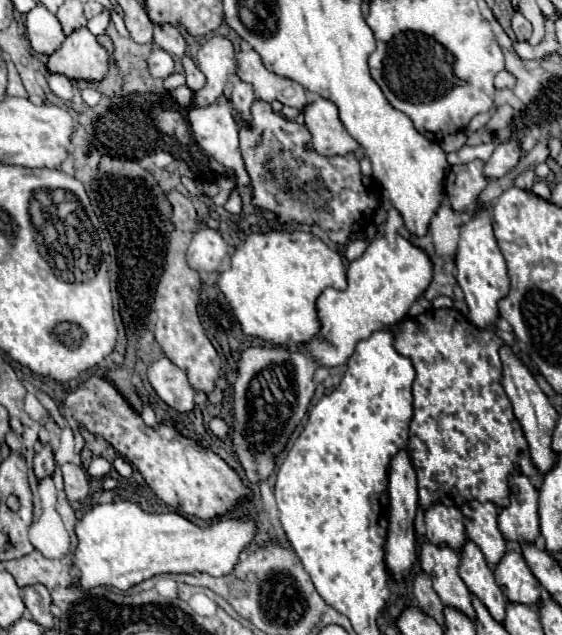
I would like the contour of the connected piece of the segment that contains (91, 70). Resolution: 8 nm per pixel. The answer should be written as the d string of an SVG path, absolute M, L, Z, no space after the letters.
M78 28L50 54L46 66L50 72L70 80L98 82L108 74L108 52L88 28Z

